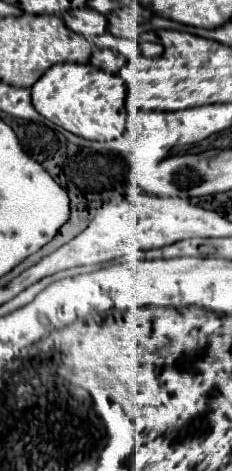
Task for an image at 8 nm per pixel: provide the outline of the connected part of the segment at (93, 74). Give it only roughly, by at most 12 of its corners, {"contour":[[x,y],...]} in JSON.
{"contour":[[62,62],[30,88],[34,108],[86,140],[124,134],[126,86]]}

